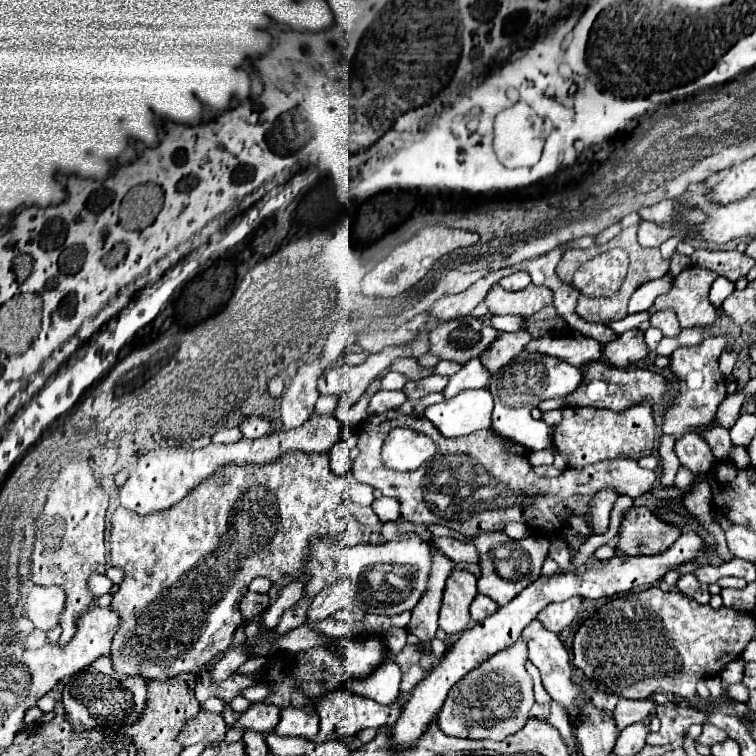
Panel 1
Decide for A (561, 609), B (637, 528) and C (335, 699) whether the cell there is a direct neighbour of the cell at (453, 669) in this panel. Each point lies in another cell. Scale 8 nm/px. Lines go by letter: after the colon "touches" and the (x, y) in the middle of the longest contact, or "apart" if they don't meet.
A: touches (558, 601)
B: touches (654, 554)
C: touches (398, 717)

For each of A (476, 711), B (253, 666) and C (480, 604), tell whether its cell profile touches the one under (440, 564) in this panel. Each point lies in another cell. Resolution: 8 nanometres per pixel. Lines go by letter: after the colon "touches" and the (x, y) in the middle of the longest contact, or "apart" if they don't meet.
A: apart
B: apart
C: apart

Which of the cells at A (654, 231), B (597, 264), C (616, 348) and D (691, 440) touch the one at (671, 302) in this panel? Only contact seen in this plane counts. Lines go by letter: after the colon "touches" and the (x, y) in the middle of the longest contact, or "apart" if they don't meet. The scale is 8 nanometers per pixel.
A: apart
B: apart
C: apart
D: apart

